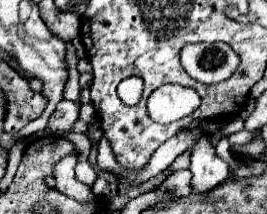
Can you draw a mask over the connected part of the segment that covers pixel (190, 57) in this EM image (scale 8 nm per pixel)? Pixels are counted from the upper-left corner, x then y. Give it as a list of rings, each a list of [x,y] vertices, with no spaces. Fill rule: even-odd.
[[[186,44],[180,52],[184,70],[202,84],[218,84],[232,76],[240,56],[226,44]]]

